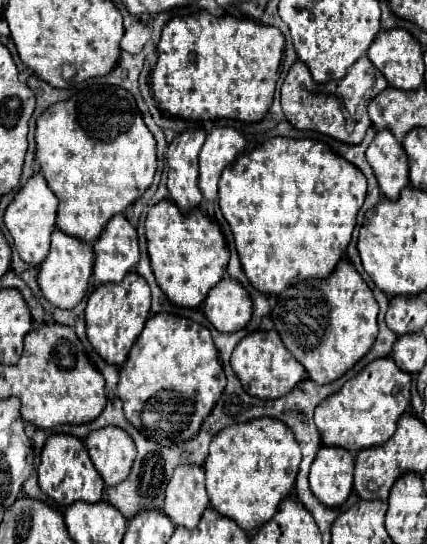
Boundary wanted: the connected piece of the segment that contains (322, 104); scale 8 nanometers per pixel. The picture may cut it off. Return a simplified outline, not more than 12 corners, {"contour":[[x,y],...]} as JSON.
{"contour":[[366,55],[344,79],[316,83],[302,61],[282,85],[296,129],[356,145],[368,101],[388,87]]}

